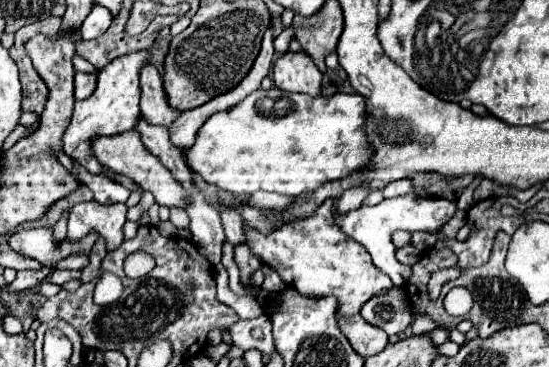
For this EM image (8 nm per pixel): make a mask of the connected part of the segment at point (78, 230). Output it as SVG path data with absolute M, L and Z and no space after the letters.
M84 201L72 207L70 221L68 221L68 237L80 239L88 231L98 231L100 237L106 239L108 251L118 249L122 243L122 227L126 223L128 207L124 203L110 203L102 205L92 201Z

